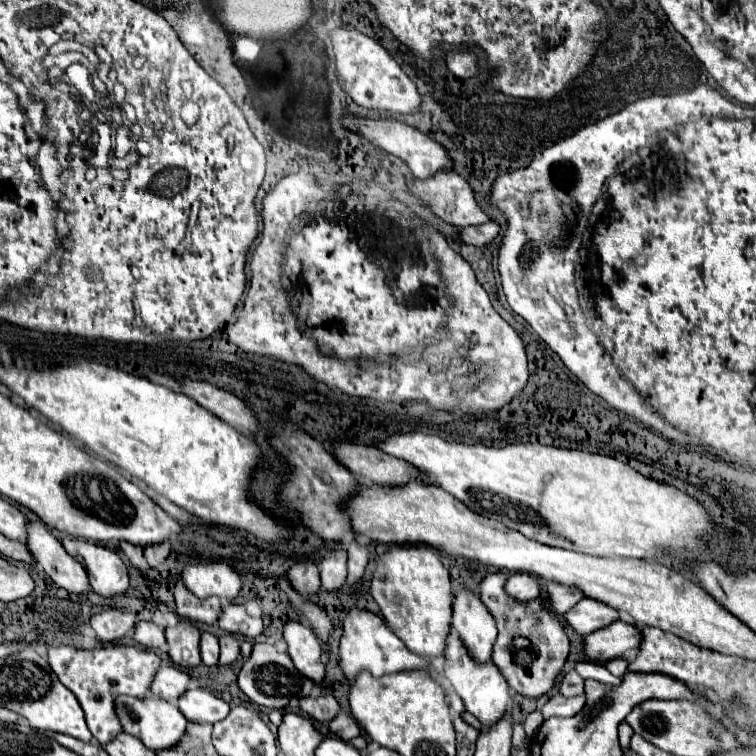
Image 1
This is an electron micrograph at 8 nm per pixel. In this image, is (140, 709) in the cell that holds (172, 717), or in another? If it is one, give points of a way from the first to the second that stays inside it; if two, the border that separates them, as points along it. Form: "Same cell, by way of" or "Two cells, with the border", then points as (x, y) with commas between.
Same cell, by way of (163, 716)

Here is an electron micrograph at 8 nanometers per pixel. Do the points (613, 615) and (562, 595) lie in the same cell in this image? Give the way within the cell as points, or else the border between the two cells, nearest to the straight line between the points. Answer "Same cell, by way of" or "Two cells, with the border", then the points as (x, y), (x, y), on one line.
Two cells, with the border (562, 618), (563, 615), (566, 614), (566, 612), (570, 611), (570, 608), (573, 608), (580, 600), (583, 600), (585, 597)

